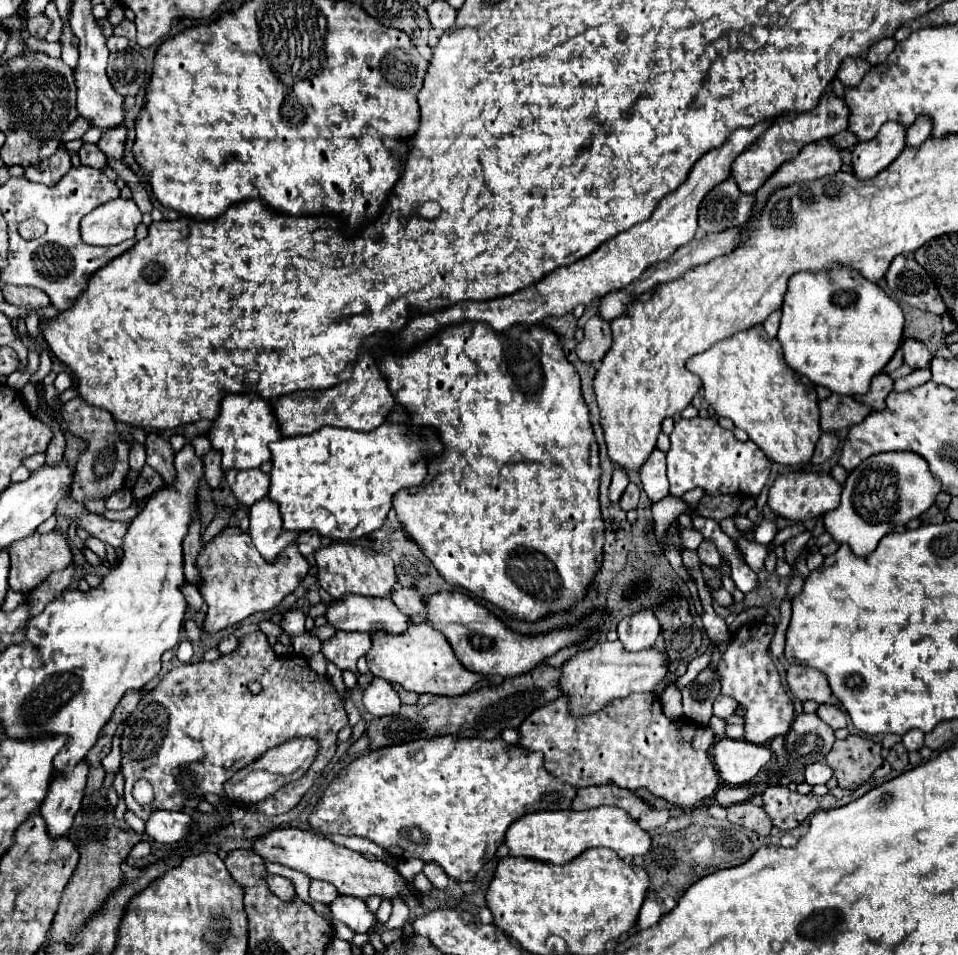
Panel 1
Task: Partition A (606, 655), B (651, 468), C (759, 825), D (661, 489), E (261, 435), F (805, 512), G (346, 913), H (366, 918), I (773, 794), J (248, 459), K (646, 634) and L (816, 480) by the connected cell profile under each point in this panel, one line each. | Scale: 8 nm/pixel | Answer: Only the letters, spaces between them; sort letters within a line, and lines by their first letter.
A
B D
C
E J
F L
G H
I
K

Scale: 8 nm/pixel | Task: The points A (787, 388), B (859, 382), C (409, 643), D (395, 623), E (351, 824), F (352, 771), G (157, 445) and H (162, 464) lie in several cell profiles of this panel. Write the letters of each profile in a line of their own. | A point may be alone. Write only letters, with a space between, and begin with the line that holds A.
A
B
C
D
E F
G H

